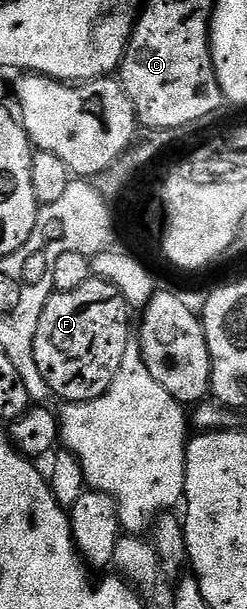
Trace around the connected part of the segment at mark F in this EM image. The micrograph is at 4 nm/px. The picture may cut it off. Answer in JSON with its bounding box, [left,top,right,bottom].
[35,279,133,403]

